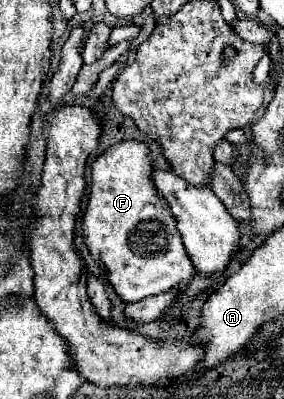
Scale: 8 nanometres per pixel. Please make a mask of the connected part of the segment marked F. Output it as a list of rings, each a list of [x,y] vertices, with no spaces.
[[[122,141],[106,149],[94,163],[92,163],[92,191],[90,201],[84,213],[84,235],[86,245],[94,257],[94,261],[106,267],[106,277],[116,293],[126,301],[134,303],[150,295],[164,293],[176,285],[188,283],[196,269],[190,255],[184,249],[182,237],[176,229],[176,219],[168,203],[158,193],[152,177],[154,177],[154,161],[150,157],[150,149],[142,141]]]

